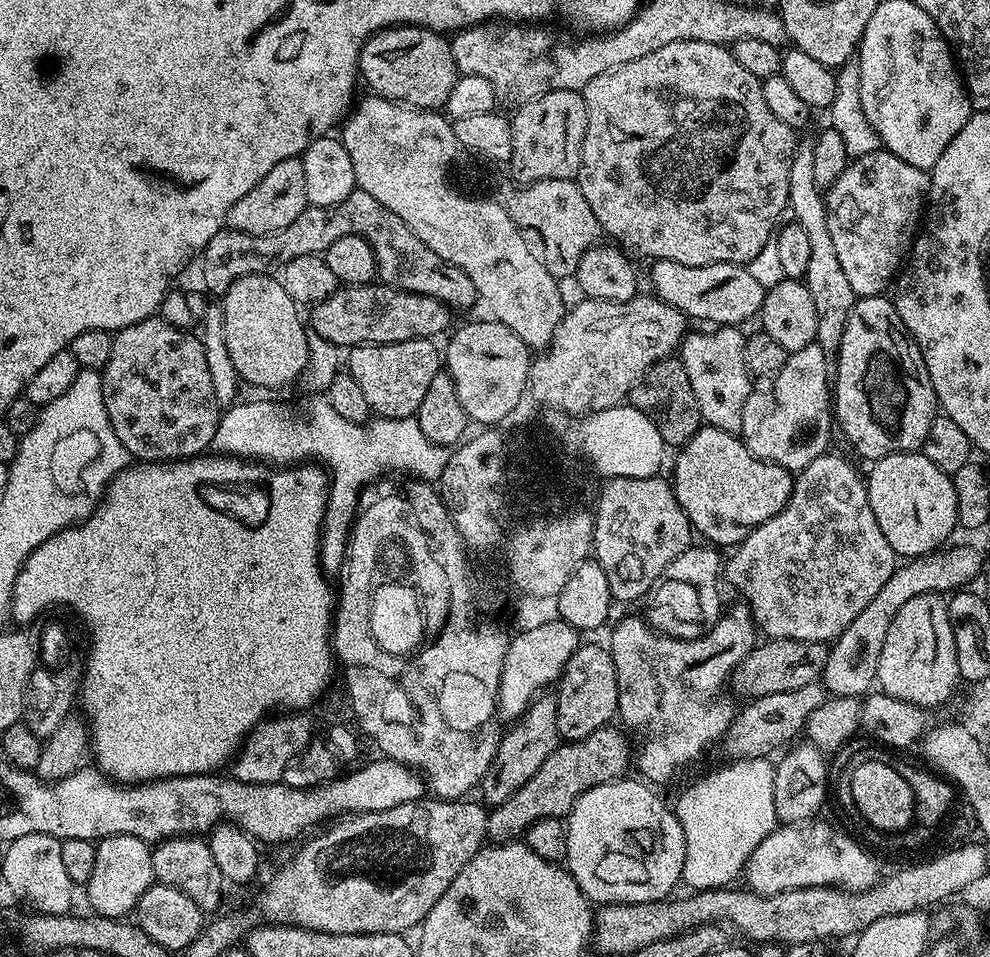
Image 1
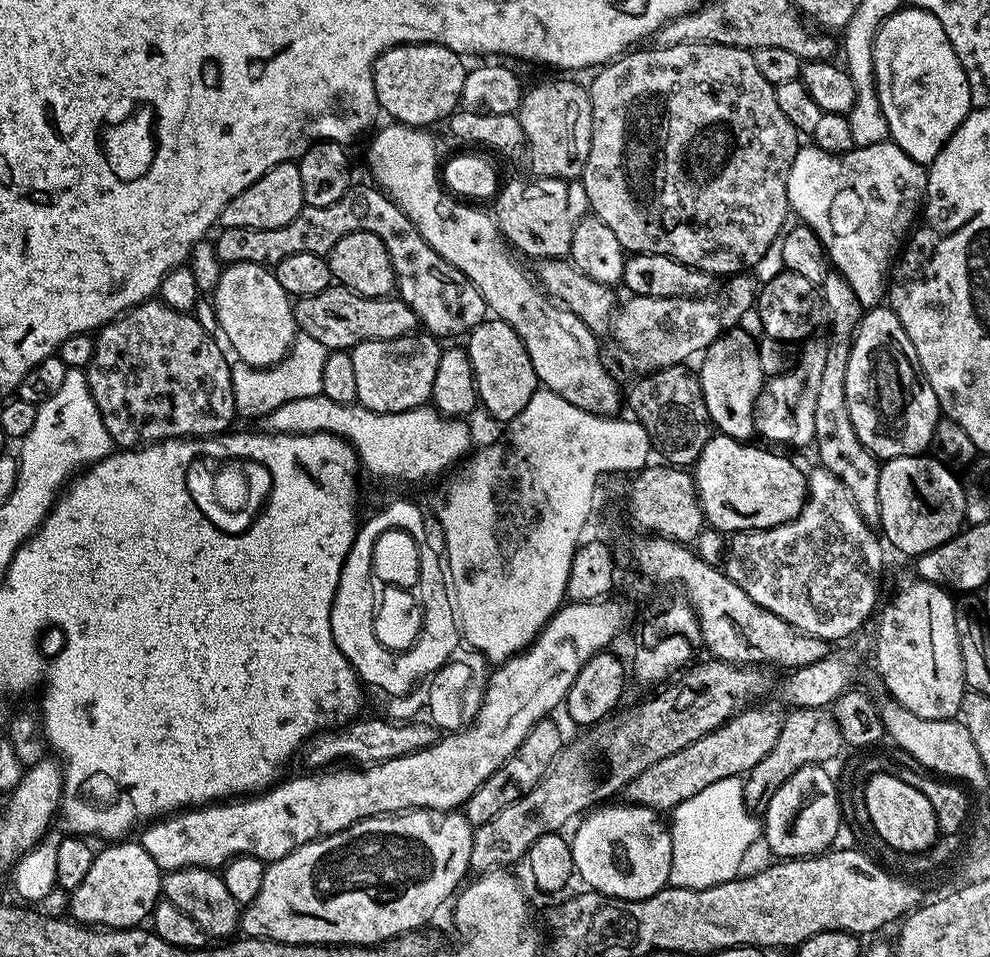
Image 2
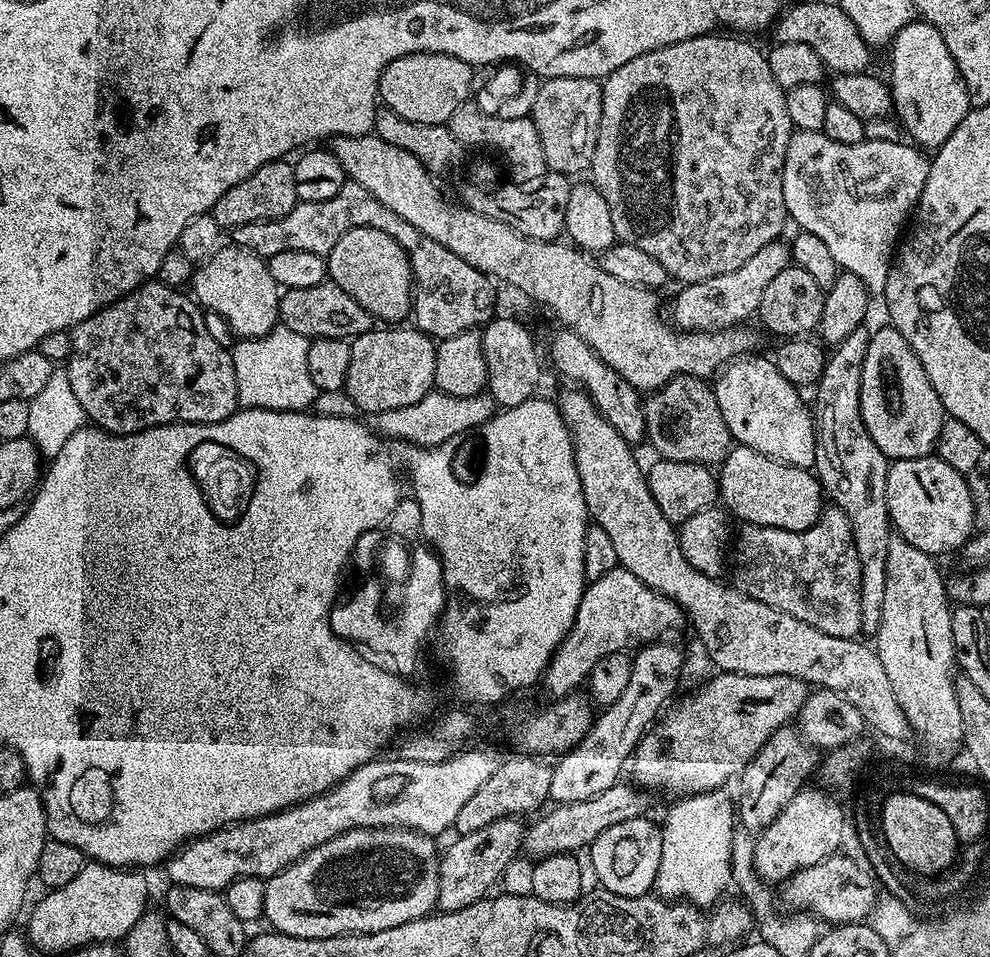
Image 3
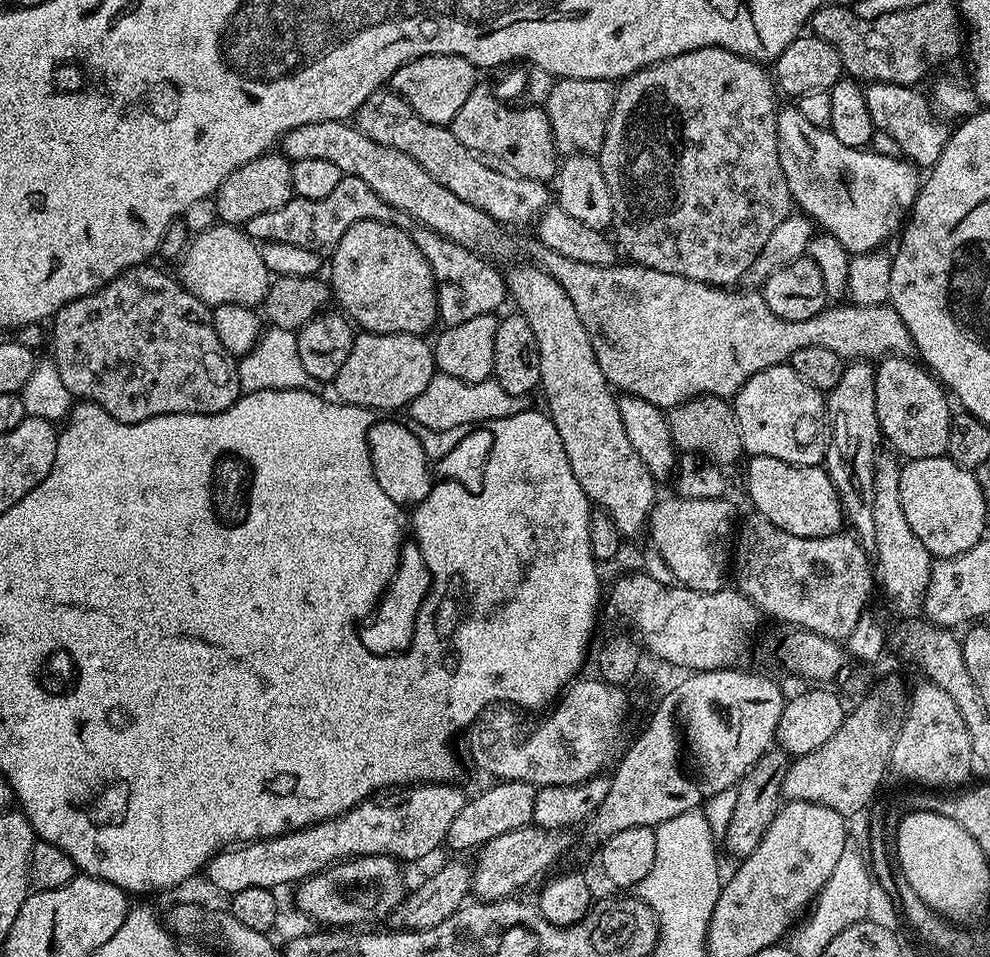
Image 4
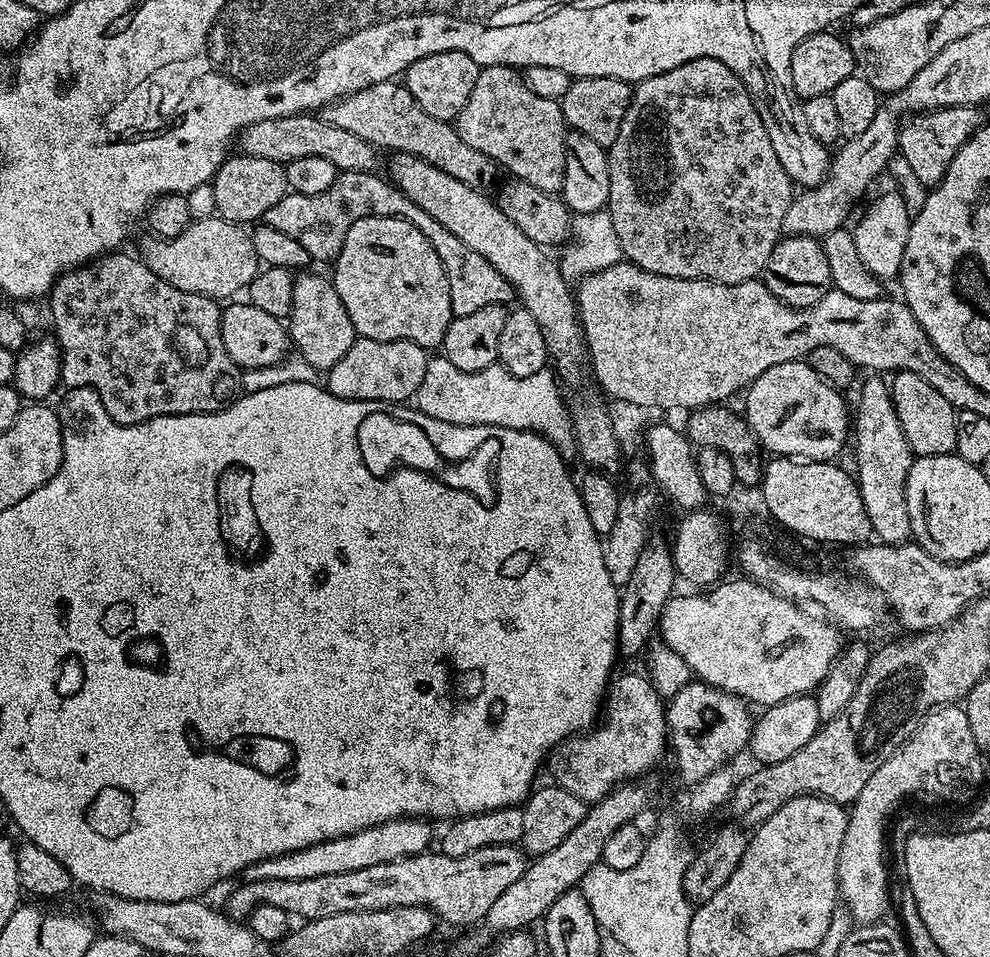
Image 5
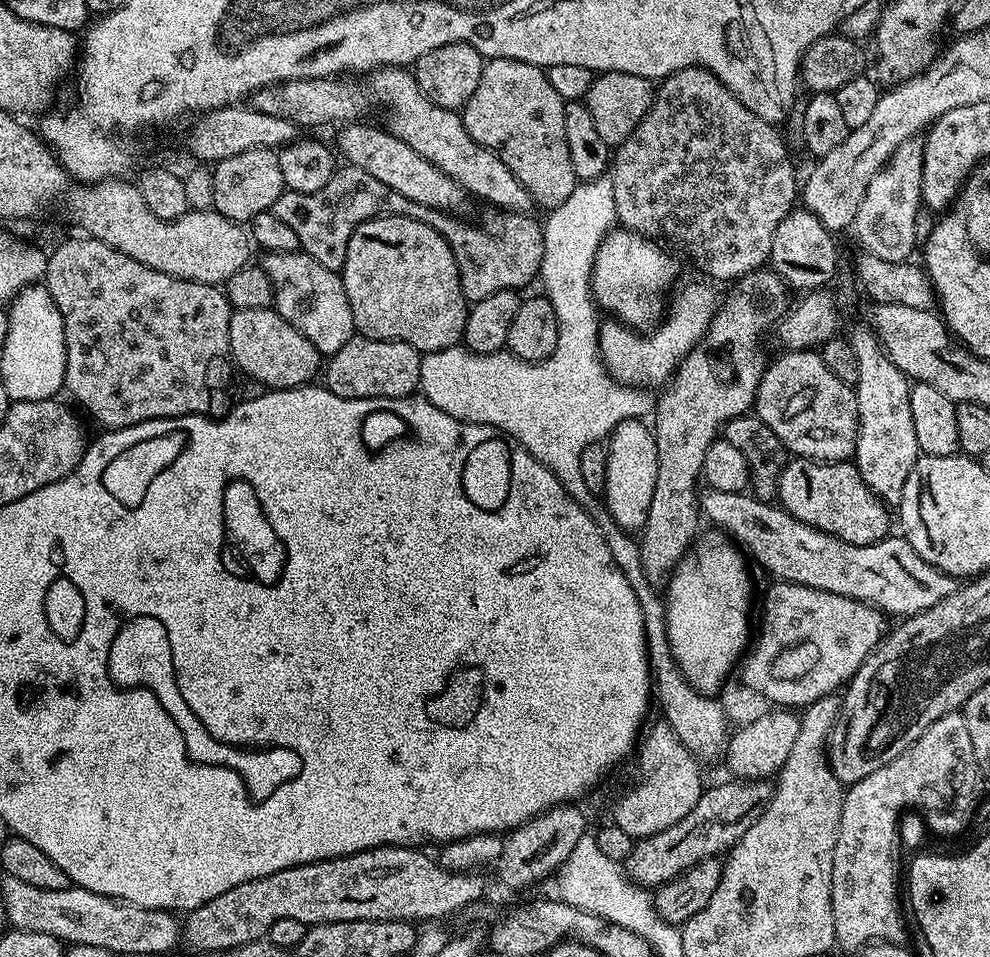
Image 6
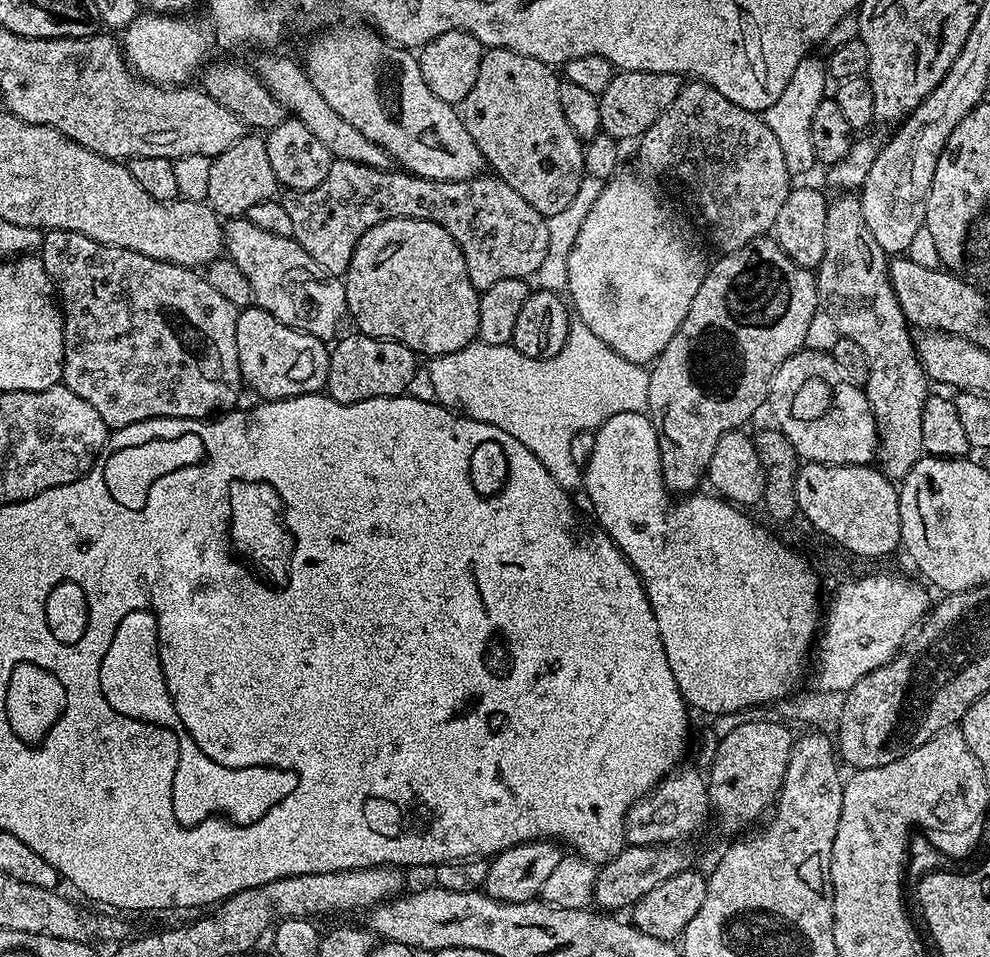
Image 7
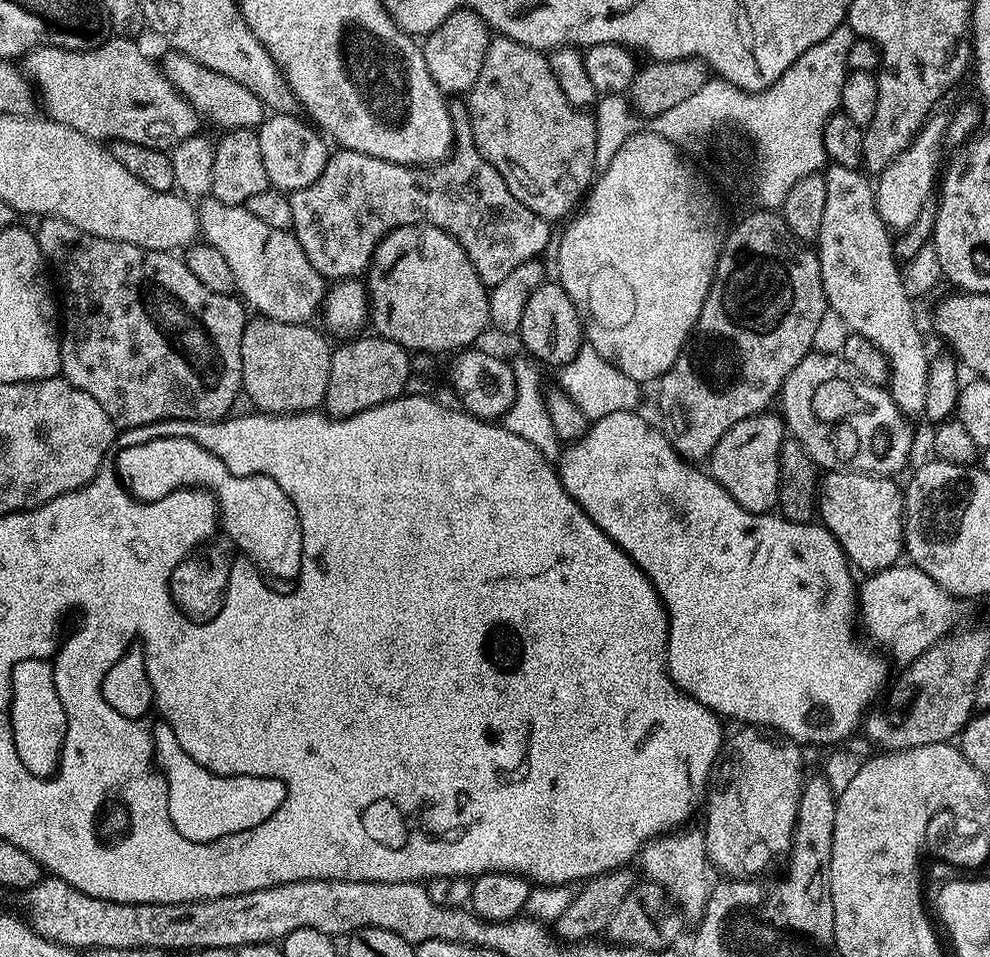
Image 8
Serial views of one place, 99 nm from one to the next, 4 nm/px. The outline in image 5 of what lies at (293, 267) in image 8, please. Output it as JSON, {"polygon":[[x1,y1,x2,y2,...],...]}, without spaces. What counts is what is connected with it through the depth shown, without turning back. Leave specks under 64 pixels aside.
{"polygon":[[300,274,295,277,296,289,294,290,292,314,286,324,290,344,299,356,306,358,306,362,310,362,312,368,327,370,334,366,334,362,338,362,338,358,342,358,342,354,346,354,346,350,350,350,350,346,358,337,350,322,350,314,346,314,346,306,342,306,342,298,338,298,338,290,334,290,331,279,327,275,304,275,308,274]]}

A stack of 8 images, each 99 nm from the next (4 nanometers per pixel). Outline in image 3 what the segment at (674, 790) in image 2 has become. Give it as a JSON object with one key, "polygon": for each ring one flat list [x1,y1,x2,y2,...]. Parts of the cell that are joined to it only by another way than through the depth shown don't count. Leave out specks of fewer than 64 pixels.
{"polygon":[[618,782,610,786,610,790,602,790,602,794,586,798,586,802,556,804,553,812,545,811,537,815,533,819,537,820,532,825,530,823,527,825,523,851,525,853,528,851,532,858,553,856,563,852,576,854,579,853,579,848,587,849,594,841,601,839,604,832,610,830,610,826,618,826,618,822,630,822,634,818,644,816,647,813,649,793,635,783,624,783]]}

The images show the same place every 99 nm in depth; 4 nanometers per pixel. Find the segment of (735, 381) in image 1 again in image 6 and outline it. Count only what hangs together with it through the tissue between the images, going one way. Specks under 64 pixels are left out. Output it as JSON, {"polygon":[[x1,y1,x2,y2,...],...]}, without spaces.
{"polygon":[[788,350,785,353,785,356,778,357,769,368,763,369,756,391,755,415,759,416,762,422,766,422,766,426,770,426,774,434,778,434,785,449,797,457,817,462,847,461,855,453,856,431,860,425,855,391,834,378,830,370,826,370,819,351]]}

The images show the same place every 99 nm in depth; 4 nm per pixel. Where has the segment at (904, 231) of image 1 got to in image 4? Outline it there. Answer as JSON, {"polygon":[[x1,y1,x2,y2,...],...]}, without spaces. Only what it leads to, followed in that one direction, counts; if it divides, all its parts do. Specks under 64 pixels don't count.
{"polygon":[[781,107,776,113,778,134,778,158,782,162,782,174,790,186,795,207,811,218,823,231,829,232,850,254,875,252,888,239,901,231,906,217,911,213,922,183,921,169,911,160,887,156,884,150,847,148,834,138,826,128,816,128,807,120,799,107]]}

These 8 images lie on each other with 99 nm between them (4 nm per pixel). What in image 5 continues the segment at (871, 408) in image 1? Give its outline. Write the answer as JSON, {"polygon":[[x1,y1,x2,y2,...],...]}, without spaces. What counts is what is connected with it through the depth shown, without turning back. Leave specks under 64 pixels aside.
{"polygon":[[899,371,895,373,891,377,890,387,894,410,898,414,898,422,902,426,902,434,906,434,906,442,910,446,912,453,916,456,953,455,958,442,957,409,952,408,950,402,946,402,946,398,942,398,942,394,938,394,938,390,934,390,934,386,930,386,930,382,926,382,926,378,918,378,918,374,913,372]]}

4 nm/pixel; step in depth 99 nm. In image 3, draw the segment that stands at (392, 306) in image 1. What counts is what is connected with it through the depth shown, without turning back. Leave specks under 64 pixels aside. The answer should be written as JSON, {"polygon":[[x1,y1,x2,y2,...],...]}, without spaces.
{"polygon":[[331,282,306,286,306,290,287,289,280,297,279,323,312,340,351,341,374,327,371,314,362,310,362,306,358,306,358,302,354,302,354,298,350,298,342,286]]}

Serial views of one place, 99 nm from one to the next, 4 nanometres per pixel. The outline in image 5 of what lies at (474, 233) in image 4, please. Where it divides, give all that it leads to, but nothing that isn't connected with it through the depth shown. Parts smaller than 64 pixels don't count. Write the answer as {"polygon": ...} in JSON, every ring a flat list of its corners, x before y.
{"polygon":[[316,114,266,118,266,122,254,122,239,133,238,144,239,140,239,151,243,155,270,158,270,162,283,165,294,162,294,158,326,158,326,162,334,162,338,170,346,172,371,172,377,167,377,149,339,126,330,126]]}

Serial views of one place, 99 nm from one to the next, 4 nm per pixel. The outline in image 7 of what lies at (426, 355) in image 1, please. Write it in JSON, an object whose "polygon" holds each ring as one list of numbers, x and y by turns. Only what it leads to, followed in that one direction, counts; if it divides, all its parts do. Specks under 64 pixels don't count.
{"polygon":[[341,335,331,345,328,353,327,395,343,404,353,404,370,398,405,395,411,389,408,387,416,376,417,353,411,352,405,344,393,340,351,335]]}

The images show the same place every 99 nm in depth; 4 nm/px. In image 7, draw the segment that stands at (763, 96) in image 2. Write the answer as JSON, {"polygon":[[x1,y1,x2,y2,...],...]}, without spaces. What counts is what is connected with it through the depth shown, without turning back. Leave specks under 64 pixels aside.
{"polygon":[[688,83,681,87,678,98,674,98,674,102,670,102,670,106,666,106,666,110,662,110,662,114,658,114,656,121,639,137,640,164,681,180,692,191,692,200,708,227,709,238,720,247,721,253,733,252,746,246,746,242,772,232,774,218,778,218,778,210,782,202,786,202,790,190,790,173,782,146,778,146,774,130,770,130,761,113,730,102,709,84]]}

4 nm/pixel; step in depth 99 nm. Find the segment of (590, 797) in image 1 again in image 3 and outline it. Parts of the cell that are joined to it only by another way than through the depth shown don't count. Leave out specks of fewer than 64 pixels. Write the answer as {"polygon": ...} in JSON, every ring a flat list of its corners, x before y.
{"polygon":[[639,816,630,822,610,826,601,839,590,846,592,868,600,879,599,887,619,896,647,896,655,885,658,866,662,862,662,834,657,825]]}

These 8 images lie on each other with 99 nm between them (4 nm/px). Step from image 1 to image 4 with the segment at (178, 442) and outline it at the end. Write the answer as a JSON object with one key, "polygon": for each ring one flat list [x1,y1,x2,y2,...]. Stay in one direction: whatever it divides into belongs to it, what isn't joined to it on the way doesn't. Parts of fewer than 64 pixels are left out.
{"polygon":[[143,263,136,268,128,268,121,276,116,276,110,283,102,285,98,291,86,294,74,302,62,306,56,311,56,315,51,317,50,348,52,344,52,352,50,352,50,359,58,366,58,378,62,378,62,383,65,384,66,390,70,390,73,398,94,401,98,406,102,406,102,410,106,410,106,414,110,414,123,424,146,422,150,418,166,414,189,412,190,414,209,416,215,412,226,410,242,395,236,373,237,361,226,350,226,346,222,346,222,342,218,342,218,334,214,334,209,305,203,304,198,298,194,298,194,294,186,291,175,275,167,276,160,268,148,267,152,266]]}

